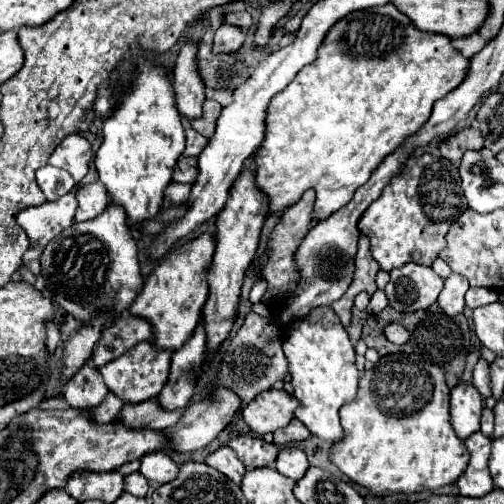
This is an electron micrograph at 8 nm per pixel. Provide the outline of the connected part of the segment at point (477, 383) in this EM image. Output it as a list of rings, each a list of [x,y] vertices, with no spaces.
[[[482,357],[479,358],[472,373],[471,383],[477,388],[483,399],[492,396],[490,389],[490,365]]]

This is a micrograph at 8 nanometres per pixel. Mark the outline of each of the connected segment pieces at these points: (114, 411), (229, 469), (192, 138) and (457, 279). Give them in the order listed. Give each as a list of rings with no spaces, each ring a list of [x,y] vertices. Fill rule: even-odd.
[[[108,393],[108,397],[94,409],[90,409],[90,419],[94,419],[94,423],[110,423],[116,419],[116,415],[120,413],[124,401],[114,397],[112,393]]]
[[[224,445],[224,447],[220,447],[218,451],[214,451],[212,455],[208,455],[208,457],[206,457],[206,463],[208,463],[210,467],[218,469],[222,475],[226,475],[230,481],[234,481],[234,483],[238,483],[238,485],[240,485],[240,481],[242,481],[242,477],[244,477],[244,473],[246,473],[244,463],[236,457],[236,453],[234,453],[228,445]]]
[[[186,125],[186,149],[182,155],[192,155],[198,157],[202,153],[202,149],[206,147],[208,139],[204,135],[200,135],[198,131],[194,131],[190,125]]]
[[[452,273],[444,281],[444,289],[438,295],[438,305],[446,311],[446,315],[458,315],[464,309],[464,293],[468,291],[468,279]]]

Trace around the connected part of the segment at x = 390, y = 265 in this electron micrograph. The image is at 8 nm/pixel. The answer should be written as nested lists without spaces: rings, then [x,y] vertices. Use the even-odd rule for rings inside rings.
[[[424,151],[406,159],[402,173],[396,175],[382,195],[364,211],[358,229],[370,239],[370,251],[384,271],[402,267],[408,261],[432,265],[446,247],[444,235],[452,227],[452,219],[458,219],[464,209],[468,209],[468,203],[462,195],[456,165],[438,153]]]

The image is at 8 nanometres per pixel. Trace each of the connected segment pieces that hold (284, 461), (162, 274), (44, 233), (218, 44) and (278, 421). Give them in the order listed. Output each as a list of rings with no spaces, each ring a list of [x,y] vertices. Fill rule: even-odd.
[[[284,447],[280,453],[278,453],[278,459],[276,459],[276,469],[280,471],[280,475],[284,477],[290,477],[294,481],[302,479],[306,469],[308,469],[308,459],[306,459],[306,453],[298,447]]]
[[[202,235],[186,245],[182,245],[176,253],[166,255],[158,267],[148,275],[138,299],[130,305],[130,313],[136,317],[144,317],[152,325],[152,343],[158,349],[178,351],[194,333],[200,323],[202,307],[208,299],[208,283],[206,273],[212,263],[216,241],[210,235]]]
[[[72,189],[58,201],[28,207],[16,215],[16,221],[26,231],[30,245],[46,247],[50,239],[54,239],[58,233],[62,233],[66,227],[74,223],[74,211],[76,211],[74,195],[76,189]]]
[[[222,25],[214,33],[212,51],[214,53],[236,53],[244,43],[244,31],[234,25]]]
[[[268,389],[244,407],[242,419],[258,435],[274,433],[276,429],[282,429],[290,423],[294,417],[294,407],[298,405],[300,403],[286,391]]]

